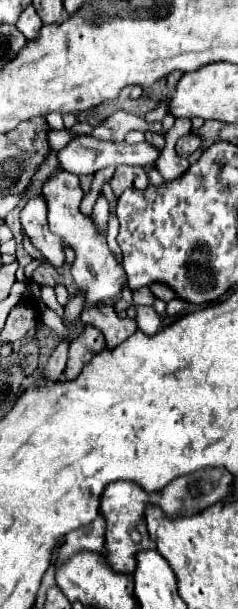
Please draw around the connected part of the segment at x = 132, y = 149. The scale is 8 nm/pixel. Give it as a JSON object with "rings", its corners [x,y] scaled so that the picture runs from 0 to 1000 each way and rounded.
{"rings":[[[315,223],[273,243],[256,243],[239,250],[239,263],[248,263],[248,273],[298,286],[399,286],[408,279],[424,276],[450,276],[450,273],[500,273],[500,269],[567,269],[567,273],[618,273],[618,269],[643,269],[660,259],[676,256],[676,243],[626,236],[626,233],[592,233],[592,236],[567,236],[567,240],[542,240],[525,233],[433,233],[433,230],[408,230],[391,223]]]}

